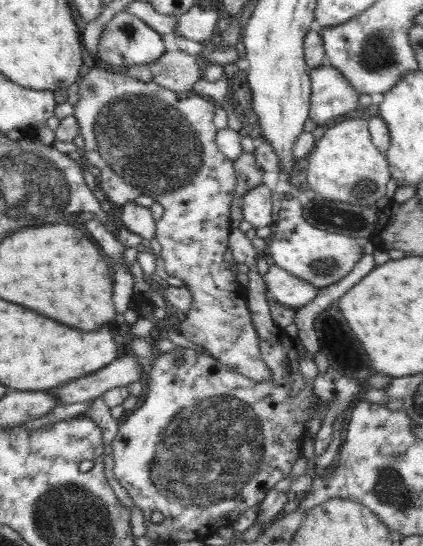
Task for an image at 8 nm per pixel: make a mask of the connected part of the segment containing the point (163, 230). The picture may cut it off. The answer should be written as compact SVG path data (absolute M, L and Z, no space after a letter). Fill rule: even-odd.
M95 60L90 61L89 72L79 77L79 99L74 104L74 117L79 125L85 146L82 161L100 169L98 188L114 206L123 206L145 194L161 203L164 216L156 228L155 240L161 245L161 258L168 276L176 276L187 283L193 296L186 318L177 331L187 340L207 349L227 369L232 369L256 382L271 379L259 350L259 335L247 307L247 288L236 279L236 271L223 259L231 232L230 214L233 193L237 186L233 161L217 148L217 128L213 114L218 104L197 93L177 92L163 88L156 82L143 82L126 75L125 71L112 72Z

